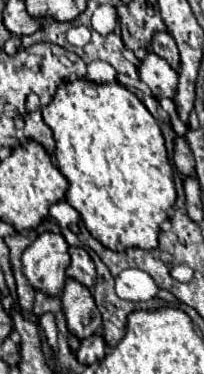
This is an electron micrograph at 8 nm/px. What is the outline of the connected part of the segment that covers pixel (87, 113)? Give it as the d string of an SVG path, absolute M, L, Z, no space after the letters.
M86 79L66 81L58 87L52 103L44 107L42 117L56 135L58 169L70 185L66 199L82 215L90 235L112 251L124 251L130 247L146 251L156 249L160 225L168 219L168 213L176 203L176 187L158 121L140 103L140 99L120 83L96 85Z

